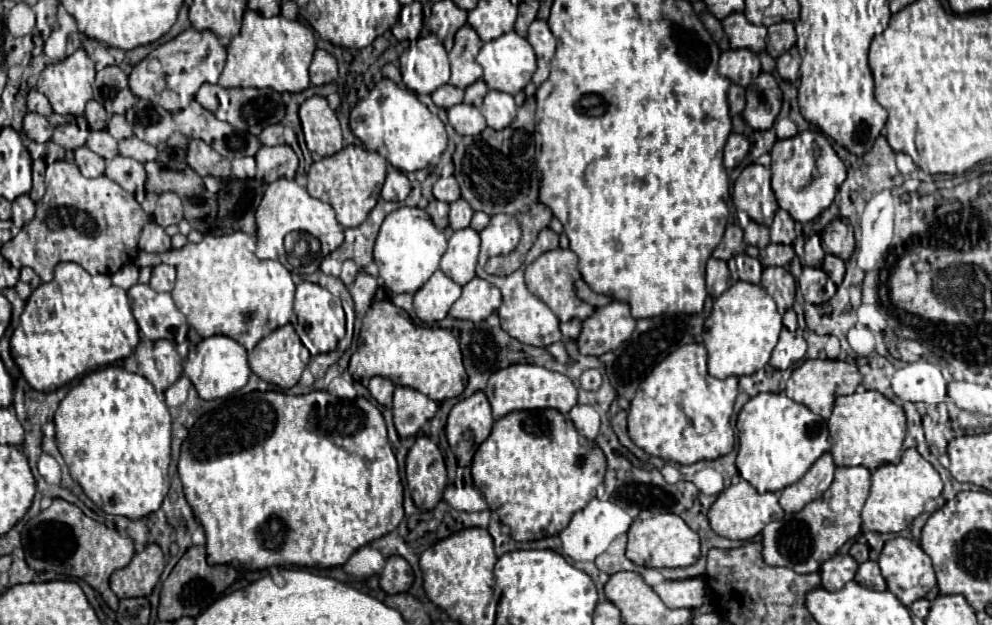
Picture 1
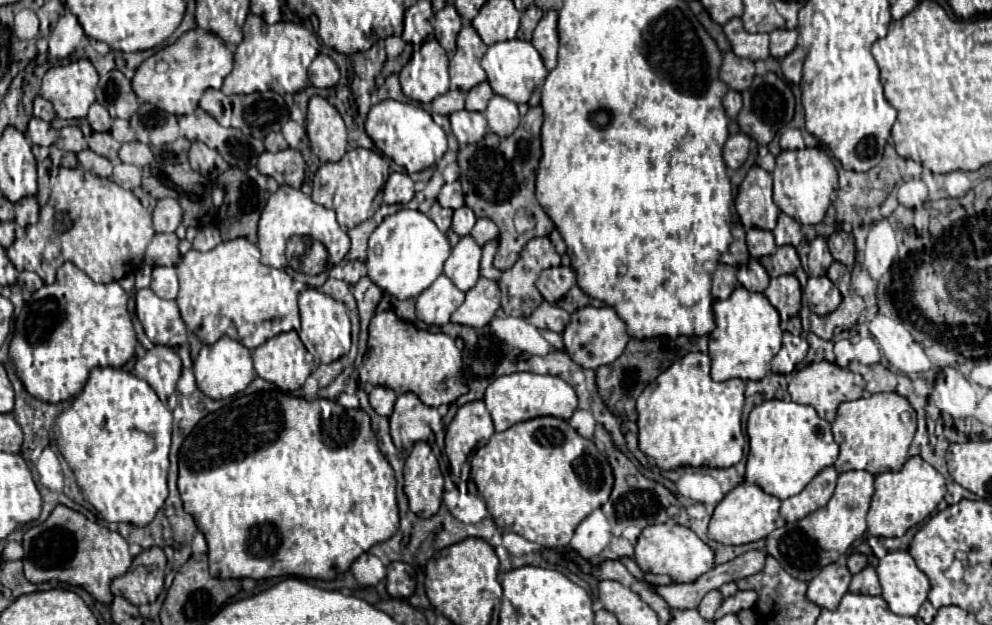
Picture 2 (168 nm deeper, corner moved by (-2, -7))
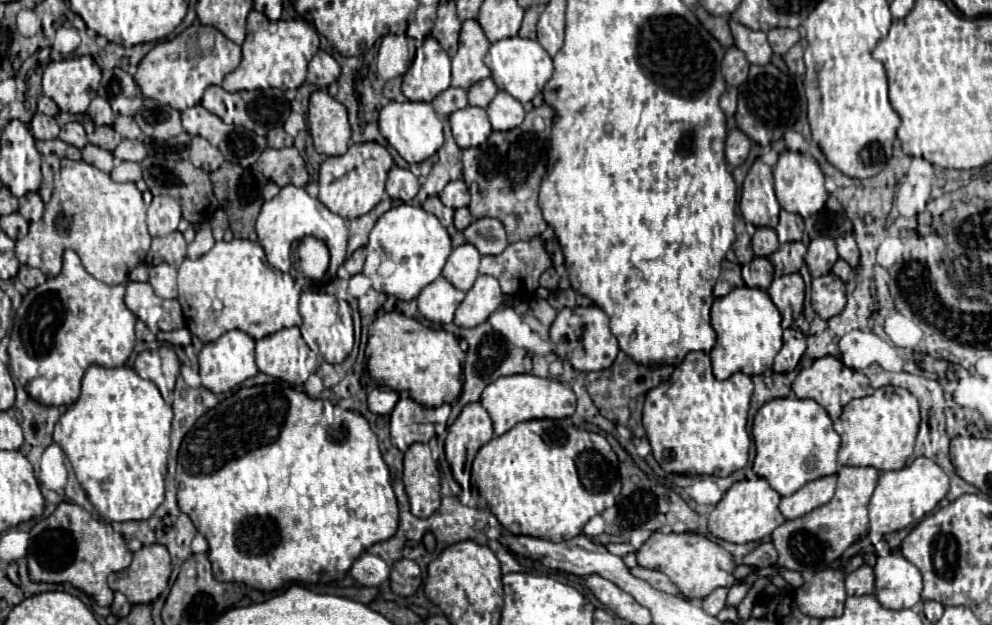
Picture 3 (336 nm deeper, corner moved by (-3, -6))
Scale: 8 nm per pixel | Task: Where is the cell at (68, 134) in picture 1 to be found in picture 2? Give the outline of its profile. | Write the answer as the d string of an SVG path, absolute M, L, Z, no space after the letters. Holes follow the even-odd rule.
M65 126L59 130L59 136L55 140L55 146L65 152L81 152L87 148L87 142L77 126Z

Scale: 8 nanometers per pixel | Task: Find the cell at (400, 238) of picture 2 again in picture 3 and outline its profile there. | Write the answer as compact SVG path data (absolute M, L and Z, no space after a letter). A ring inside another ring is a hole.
M398 205L386 211L370 233L364 275L370 277L374 289L394 295L400 301L410 301L442 273L450 251L450 235L432 213L422 207Z

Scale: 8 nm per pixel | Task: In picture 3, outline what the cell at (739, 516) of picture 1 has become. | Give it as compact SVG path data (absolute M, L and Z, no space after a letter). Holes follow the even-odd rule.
M744 479L734 483L726 495L720 499L716 509L708 517L708 531L724 541L730 543L748 543L748 541L760 541L768 537L778 525L782 525L786 519L780 513L780 495L768 485L766 479Z

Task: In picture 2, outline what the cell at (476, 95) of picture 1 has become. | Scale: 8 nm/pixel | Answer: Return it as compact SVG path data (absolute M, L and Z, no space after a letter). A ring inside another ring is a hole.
M483 82L481 86L475 86L473 90L469 90L467 94L467 102L465 102L465 110L477 110L483 112L487 108L487 102L491 100L493 90L489 86L489 82Z

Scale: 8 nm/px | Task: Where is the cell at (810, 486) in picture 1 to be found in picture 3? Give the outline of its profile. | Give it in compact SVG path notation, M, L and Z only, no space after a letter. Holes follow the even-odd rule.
M826 475L820 479L814 479L806 483L802 489L798 489L794 495L782 497L780 501L780 513L786 519L798 519L812 509L828 503L834 497L836 487L836 475Z

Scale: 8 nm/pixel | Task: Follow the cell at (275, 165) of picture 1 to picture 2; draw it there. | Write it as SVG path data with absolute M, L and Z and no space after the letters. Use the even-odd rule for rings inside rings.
M287 148L281 152L263 152L257 170L265 176L273 176L279 184L289 184L293 188L301 188L305 180L305 160L299 150Z

